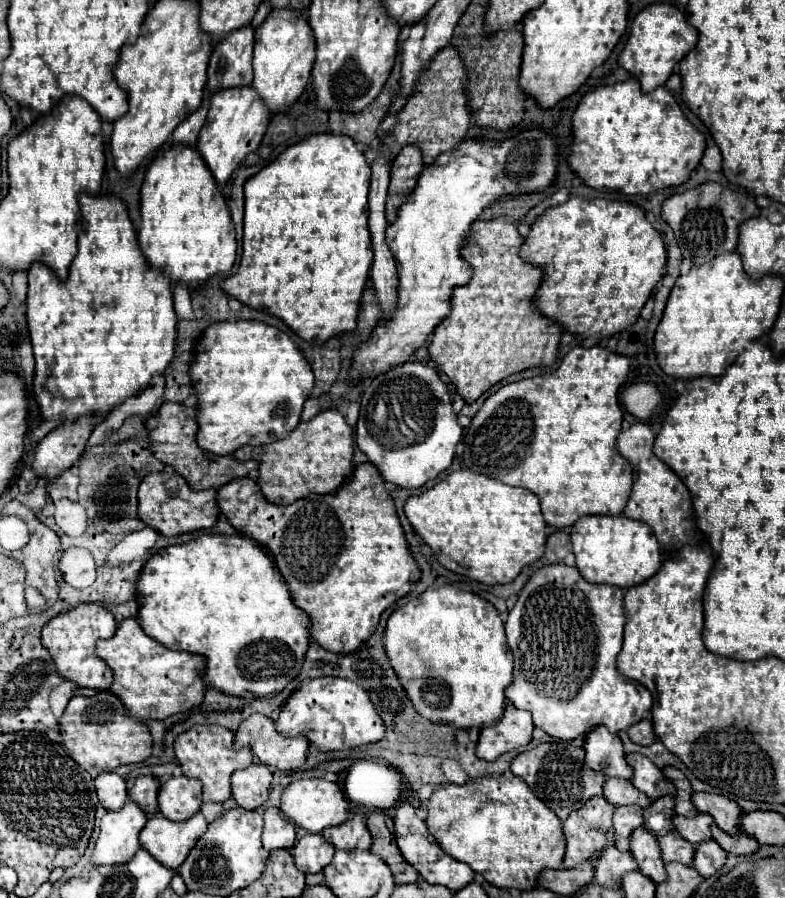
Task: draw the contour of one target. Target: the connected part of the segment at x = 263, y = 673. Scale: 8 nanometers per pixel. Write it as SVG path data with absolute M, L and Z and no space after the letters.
M200 535L198 539L186 543L186 545L172 545L166 547L162 551L158 551L156 555L152 555L146 565L142 567L142 575L138 577L138 593L136 593L136 601L138 601L138 623L144 629L144 633L152 639L156 639L158 643L162 643L168 649L178 649L178 651L188 651L188 653L198 653L204 655L206 663L204 663L204 671L202 671L202 679L206 685L210 685L212 689L224 693L224 695L234 695L234 697L256 697L256 699L266 699L272 697L274 693L280 693L302 669L302 661L306 655L306 649L310 645L310 633L308 633L308 619L306 613L302 613L302 609L298 609L290 597L290 589L288 585L282 581L280 571L276 571L272 557L266 553L264 547L260 547L254 539L244 537L244 535Z

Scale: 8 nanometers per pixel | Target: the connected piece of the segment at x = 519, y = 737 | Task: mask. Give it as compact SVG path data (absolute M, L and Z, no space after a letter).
M508 703L504 717L480 731L476 755L484 761L496 761L502 753L528 745L532 741L532 729L532 715Z

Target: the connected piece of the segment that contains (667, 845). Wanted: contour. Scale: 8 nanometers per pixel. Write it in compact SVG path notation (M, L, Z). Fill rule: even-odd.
M670 831L668 835L660 837L660 847L662 847L662 859L668 861L678 861L684 865L692 865L694 861L694 845L688 843L678 835L678 831Z

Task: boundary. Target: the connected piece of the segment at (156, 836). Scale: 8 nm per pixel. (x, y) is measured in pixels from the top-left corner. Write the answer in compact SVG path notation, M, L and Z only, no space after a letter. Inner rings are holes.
M196 813L188 821L180 823L156 815L140 831L140 845L158 863L172 871L178 871L182 861L188 857L190 849L204 835L206 827L208 823L204 821L202 813Z

